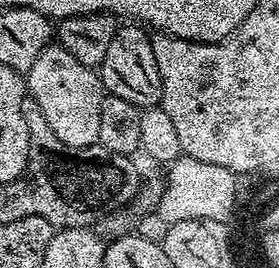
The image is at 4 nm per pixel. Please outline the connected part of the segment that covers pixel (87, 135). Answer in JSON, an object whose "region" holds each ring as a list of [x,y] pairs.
{"region":[[[53,42],[38,54],[34,66],[26,74],[26,92],[31,100],[42,106],[42,114],[54,134],[66,146],[91,148],[98,141],[98,121],[102,118],[104,85],[97,69],[82,66],[70,52]]]}

